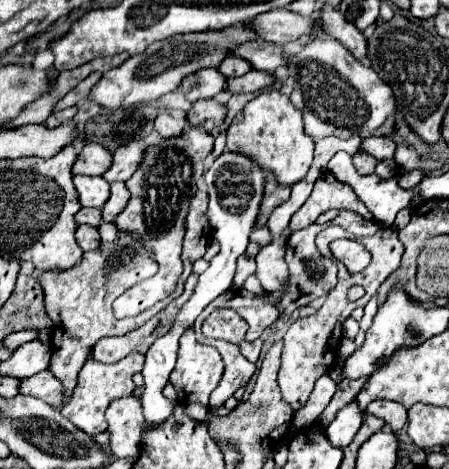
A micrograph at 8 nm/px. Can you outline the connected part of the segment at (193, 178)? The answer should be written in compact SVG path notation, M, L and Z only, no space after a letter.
M191 126L181 136L163 138L159 144L145 150L143 162L135 174L125 182L131 198L123 212L117 216L115 224L119 230L131 230L143 236L143 244L153 250L155 260L159 262L159 272L147 282L135 284L117 300L117 318L135 316L157 302L169 298L175 292L177 280L183 272L181 260L181 242L185 230L185 214L189 200L197 192L197 178L203 174L203 160L213 148L213 136L203 130L203 126Z

